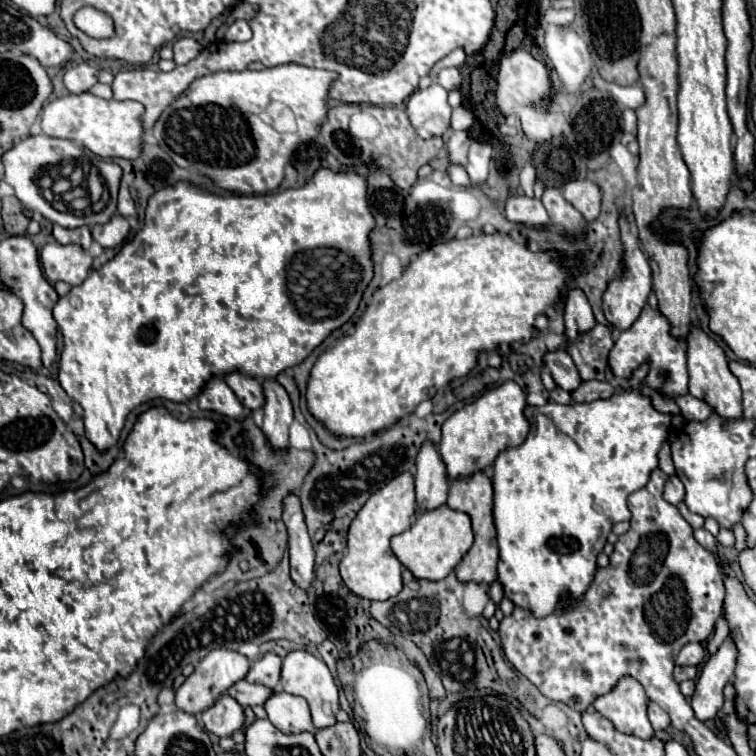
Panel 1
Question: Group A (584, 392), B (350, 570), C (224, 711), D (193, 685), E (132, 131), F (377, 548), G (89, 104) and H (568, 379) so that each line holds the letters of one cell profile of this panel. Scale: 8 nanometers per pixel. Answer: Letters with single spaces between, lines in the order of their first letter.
A
B F
C
D
E G
H

